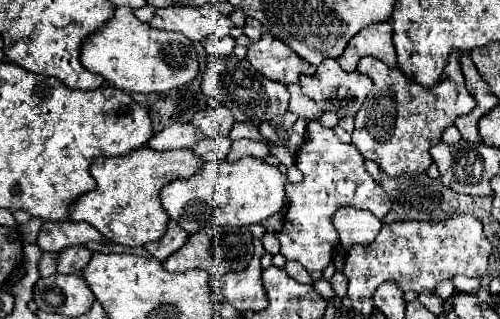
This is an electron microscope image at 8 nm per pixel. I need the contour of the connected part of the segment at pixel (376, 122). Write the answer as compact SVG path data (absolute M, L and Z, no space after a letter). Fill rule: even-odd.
M452 51L446 75L434 87L422 87L408 79L398 67L392 69L374 57L362 57L358 71L368 75L374 83L374 91L364 99L356 113L356 127L352 131L352 145L362 153L364 159L372 159L382 171L396 177L400 173L424 173L432 163L430 147L442 137L442 131L454 123L456 117L466 115L476 105L474 97L466 91L464 75L460 71L462 51ZM452 93L452 95L450 95Z

